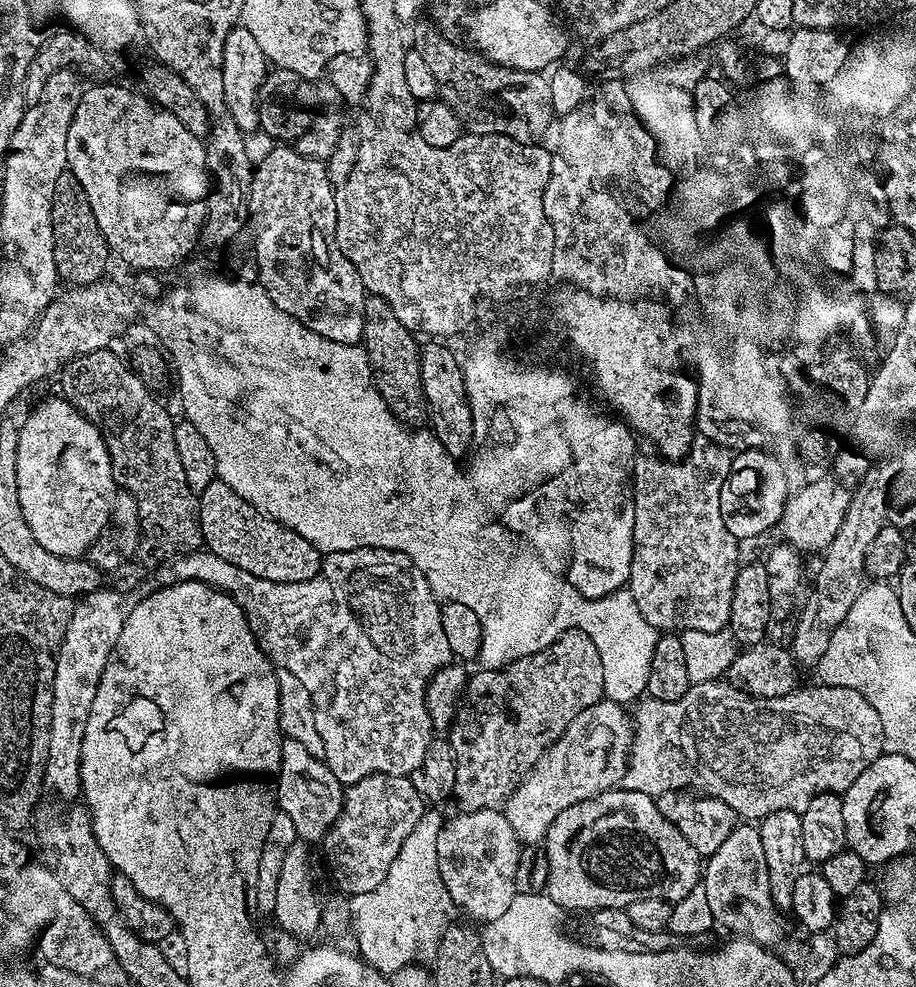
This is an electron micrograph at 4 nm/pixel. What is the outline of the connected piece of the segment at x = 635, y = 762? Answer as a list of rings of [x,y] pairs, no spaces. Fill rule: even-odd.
[[[719,678],[693,683],[692,687],[686,690],[686,694],[682,694],[682,698],[678,698],[674,702],[662,702],[651,698],[641,699],[635,705],[635,708],[637,707],[636,713],[633,711],[630,716],[632,748],[628,751],[628,769],[621,777],[619,787],[641,792],[653,798],[673,790],[691,790],[693,793],[713,796],[726,802],[726,806],[730,806],[736,811],[737,817],[748,822],[759,822],[774,810],[804,812],[809,802],[823,792],[842,794],[854,782],[854,778],[858,778],[858,774],[862,774],[862,770],[866,770],[866,766],[870,762],[874,762],[884,752],[882,718],[878,718],[878,710],[874,710],[874,706],[870,706],[868,699],[862,694],[858,694],[858,690],[821,683],[817,683],[815,687],[803,688],[800,686],[785,696],[758,698],[751,696],[749,692],[738,690],[737,685],[729,684]]]

